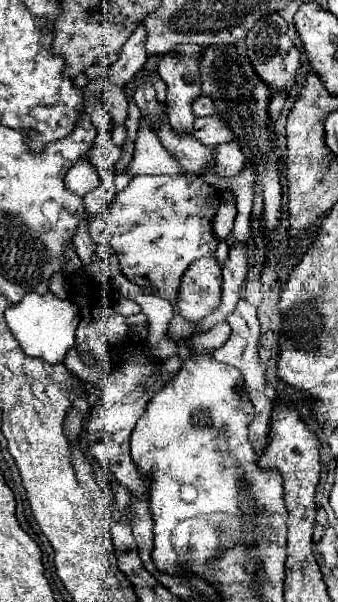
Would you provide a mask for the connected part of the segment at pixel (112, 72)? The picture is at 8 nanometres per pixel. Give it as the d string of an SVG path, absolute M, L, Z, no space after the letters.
M139 22L135 32L129 36L125 46L121 48L119 60L109 68L107 82L123 88L127 82L135 78L135 74L147 62L147 52L143 50L143 42L145 42L145 26Z

